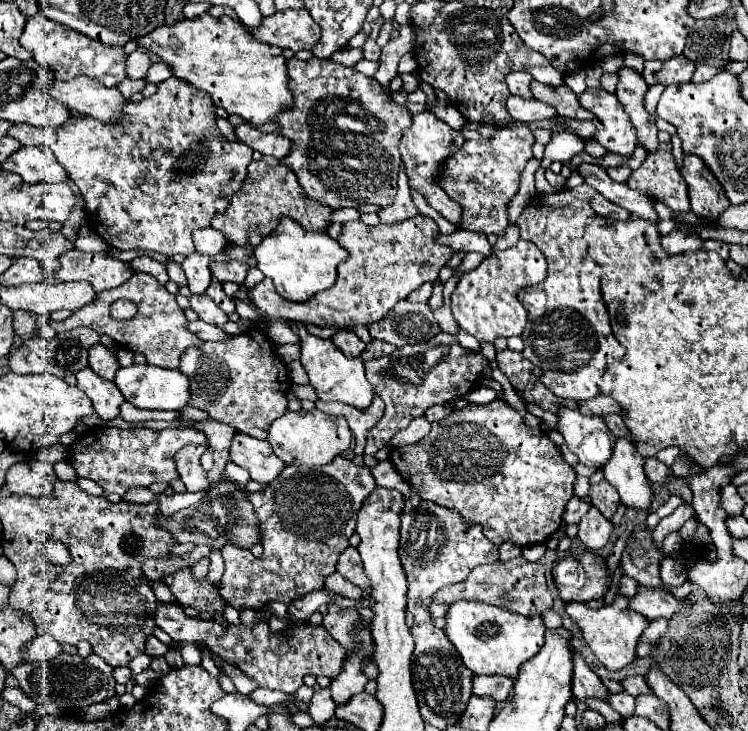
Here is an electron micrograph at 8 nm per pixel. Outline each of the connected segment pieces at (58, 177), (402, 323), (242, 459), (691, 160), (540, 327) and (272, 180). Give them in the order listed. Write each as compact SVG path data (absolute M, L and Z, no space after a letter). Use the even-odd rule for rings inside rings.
M48 146L20 148L2 164L2 168L6 172L14 172L14 174L22 176L24 182L28 182L28 184L68 182L68 174L66 174L64 166L60 166L60 162L56 160L54 152Z
M404 300L392 308L388 318L374 322L368 330L372 338L402 348L404 344L420 344L430 340L436 332L440 332L440 326L428 304L410 304Z
M238 432L232 438L230 458L250 472L252 480L258 484L270 484L284 470L284 462L272 454L272 446L266 440L258 440L254 436Z
M684 156L682 176L688 184L692 212L698 218L718 220L720 214L730 206L730 202L724 198L724 190L712 176L712 172L704 164L700 164L698 158Z
M590 184L562 190L556 194L538 194L518 216L520 236L532 240L548 260L548 278L544 284L524 288L520 300L528 306L528 326L524 326L524 356L542 370L540 380L556 396L570 400L592 400L600 394L598 378L608 364L624 358L624 346L610 328L610 314L600 294L602 268L588 254L584 226L596 218L590 206L596 190Z
M262 156L260 160L252 160L248 166L248 178L242 182L242 188L232 196L230 206L224 212L216 212L212 218L212 226L224 232L228 240L234 244L254 244L270 234L282 216L296 218L306 230L324 232L332 222L332 208L328 208L320 200L312 200L300 188L296 174L290 166L284 166L280 160L272 156Z

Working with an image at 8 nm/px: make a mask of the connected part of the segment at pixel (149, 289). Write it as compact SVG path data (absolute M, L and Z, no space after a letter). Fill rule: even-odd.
M134 272L132 278L128 282L124 282L124 286L120 286L120 288L100 292L92 306L84 306L84 308L76 310L70 318L56 322L56 332L68 332L82 324L86 328L94 328L100 336L102 334L110 336L114 342L118 342L126 350L144 354L148 364L160 366L160 368L178 368L182 352L190 346L202 344L202 340L194 332L188 330L186 314L176 304L176 298L166 290L164 284L160 284L156 278L152 278L150 274L144 274L144 272ZM118 298L128 298L138 306L138 312L132 320L114 320L110 316L110 304Z

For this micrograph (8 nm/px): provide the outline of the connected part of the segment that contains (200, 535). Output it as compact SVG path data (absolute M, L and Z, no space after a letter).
M222 478L220 482L212 484L206 496L206 502L200 502L194 508L184 508L172 516L158 514L158 524L164 530L172 532L172 536L180 544L184 542L206 544L206 546L212 546L214 550L222 550L226 544L236 544L246 550L250 550L256 544L262 544L260 520L256 518L256 512L248 498L246 488L240 486L236 480L228 480L228 478Z

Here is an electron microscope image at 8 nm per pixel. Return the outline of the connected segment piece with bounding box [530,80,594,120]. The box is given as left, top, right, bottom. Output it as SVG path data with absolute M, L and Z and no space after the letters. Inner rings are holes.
M534 80L530 84L530 90L536 100L550 104L558 112L558 116L574 118L574 120L594 120L594 114L580 106L578 96L566 84L552 88L552 86L546 86Z

